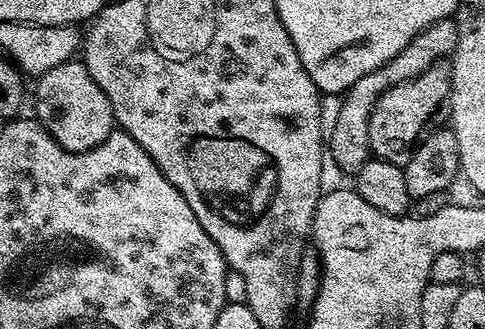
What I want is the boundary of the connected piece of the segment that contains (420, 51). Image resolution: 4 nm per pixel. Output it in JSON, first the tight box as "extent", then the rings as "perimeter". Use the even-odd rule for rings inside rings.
{"extent":[328,17,456,175],"perimeter":[[[453,17],[441,18],[439,22],[433,22],[428,28],[417,34],[392,60],[386,64],[380,64],[366,76],[360,76],[356,84],[352,84],[341,95],[342,103],[334,114],[334,123],[328,126],[328,156],[340,164],[343,175],[357,175],[359,168],[372,157],[370,153],[370,141],[368,140],[368,120],[372,116],[372,108],[376,108],[376,100],[388,92],[396,84],[404,84],[416,76],[420,76],[428,68],[432,68],[437,62],[449,59],[456,48],[456,24]]]}

